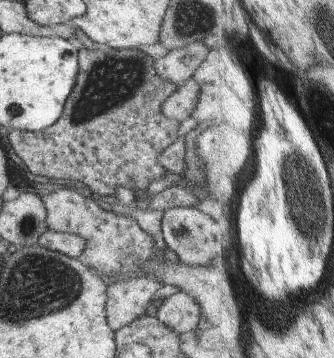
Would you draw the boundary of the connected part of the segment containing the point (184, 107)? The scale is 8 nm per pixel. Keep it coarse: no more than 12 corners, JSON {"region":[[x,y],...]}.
{"region":[[185,81],[160,104],[166,118],[191,119],[200,86]]}

